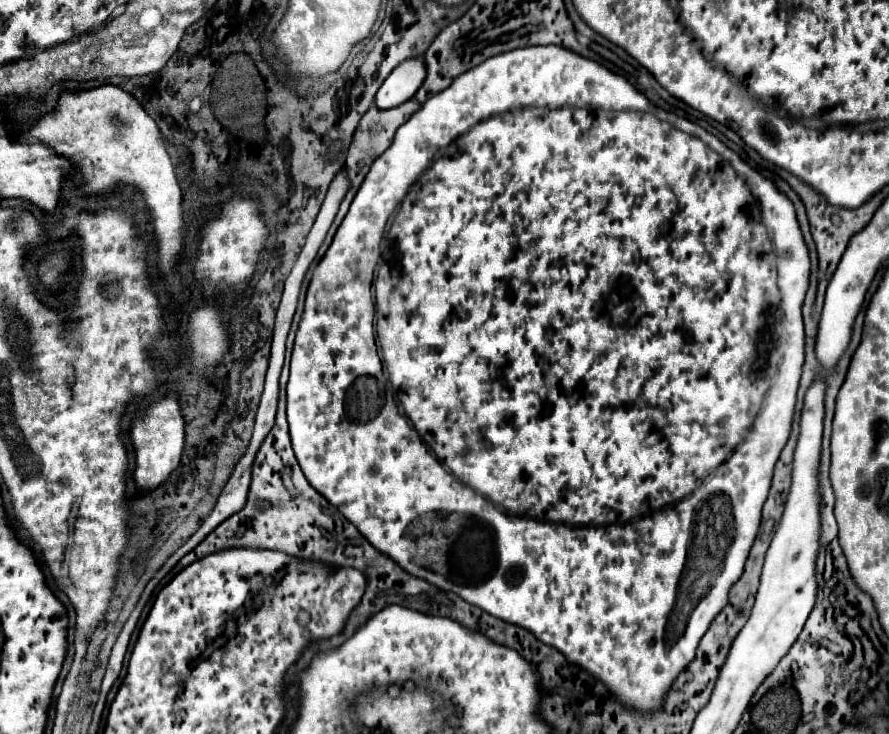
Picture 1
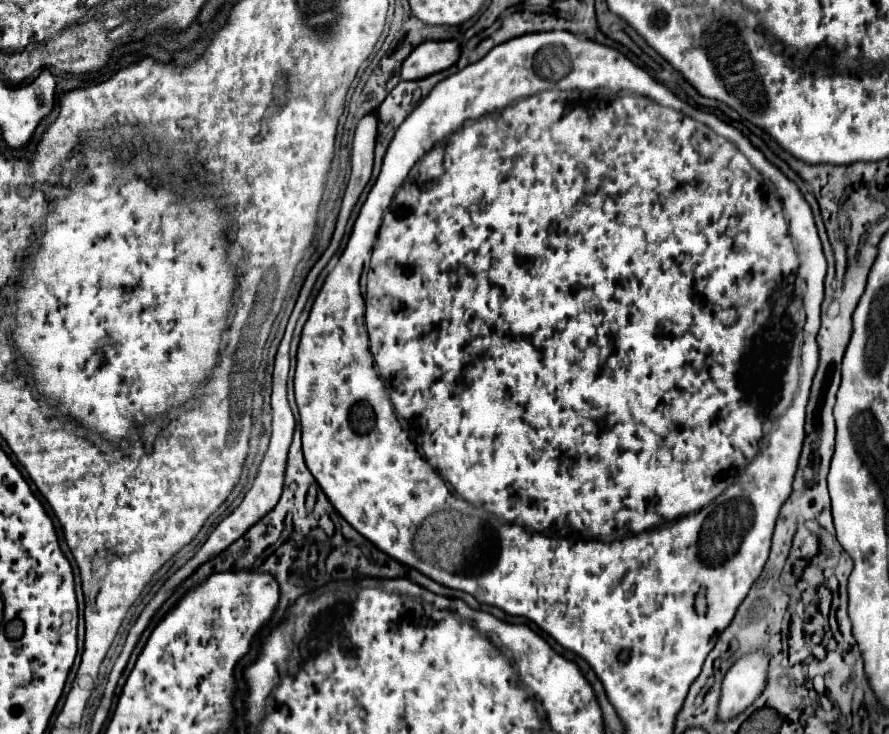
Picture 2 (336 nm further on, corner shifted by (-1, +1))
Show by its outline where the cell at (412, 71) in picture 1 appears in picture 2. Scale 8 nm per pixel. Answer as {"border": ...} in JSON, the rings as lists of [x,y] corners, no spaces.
{"border":[[[456,40],[446,42],[422,42],[402,64],[402,80],[422,80],[430,74],[450,68],[460,56],[460,44]]]}

